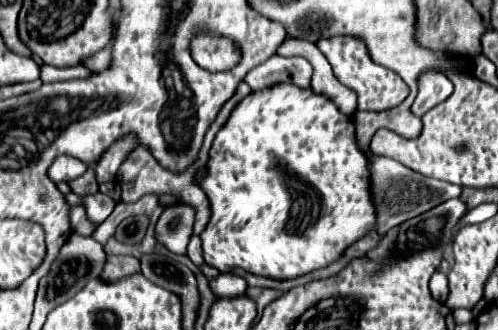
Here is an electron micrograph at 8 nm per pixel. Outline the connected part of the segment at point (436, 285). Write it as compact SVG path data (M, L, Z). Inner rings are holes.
M434 273L429 281L429 289L432 289L432 297L438 301L444 301L448 295L448 278L443 273ZM438 293L438 295L436 295Z

